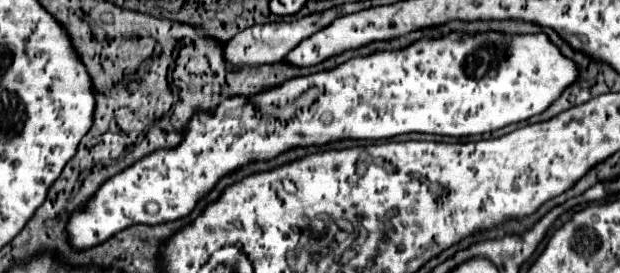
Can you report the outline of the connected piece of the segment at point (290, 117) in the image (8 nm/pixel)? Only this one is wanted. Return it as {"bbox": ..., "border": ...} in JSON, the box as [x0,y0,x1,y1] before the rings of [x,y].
{"bbox":[69,33,579,249],"border":[[[451,33],[439,39],[421,39],[407,49],[379,51],[369,57],[351,59],[331,71],[285,81],[279,89],[267,89],[255,97],[225,99],[215,113],[197,113],[177,149],[155,151],[119,175],[111,177],[83,211],[69,219],[69,243],[75,249],[95,247],[117,231],[131,225],[159,225],[187,217],[195,205],[205,199],[213,187],[229,173],[259,161],[271,161],[297,147],[323,147],[345,139],[391,139],[403,133],[431,135],[481,135],[505,125],[525,121],[543,113],[567,85],[577,79],[579,71],[573,61],[565,59],[547,35],[461,35]]]}

